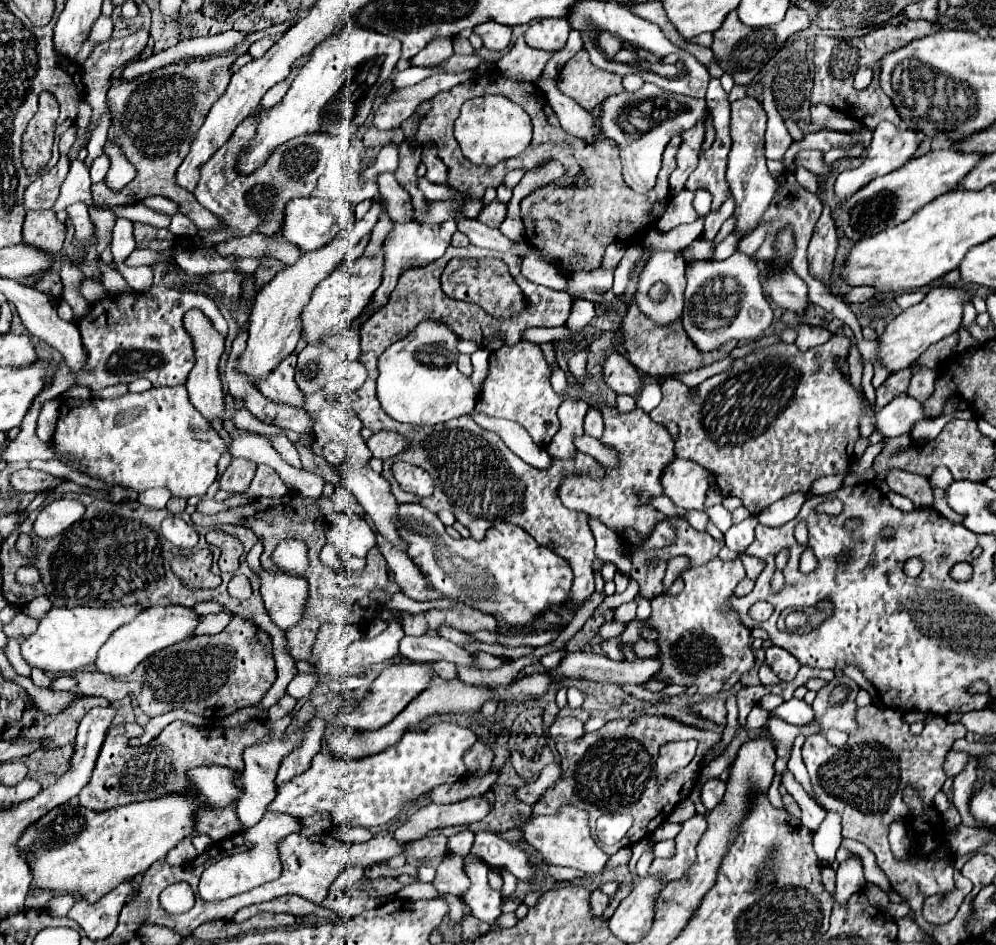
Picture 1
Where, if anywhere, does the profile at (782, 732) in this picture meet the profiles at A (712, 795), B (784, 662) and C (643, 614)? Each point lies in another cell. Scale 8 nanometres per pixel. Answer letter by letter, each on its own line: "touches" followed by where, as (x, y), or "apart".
A: apart
B: apart
C: apart

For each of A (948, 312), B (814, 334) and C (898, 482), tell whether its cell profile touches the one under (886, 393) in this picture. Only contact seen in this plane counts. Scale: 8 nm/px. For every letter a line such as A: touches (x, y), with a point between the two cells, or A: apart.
A: touches (900, 369)
B: apart
C: apart

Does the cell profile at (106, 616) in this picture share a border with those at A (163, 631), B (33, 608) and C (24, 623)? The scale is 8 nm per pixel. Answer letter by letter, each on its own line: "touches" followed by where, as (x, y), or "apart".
A: touches (112, 633)
B: touches (46, 613)
C: touches (33, 632)

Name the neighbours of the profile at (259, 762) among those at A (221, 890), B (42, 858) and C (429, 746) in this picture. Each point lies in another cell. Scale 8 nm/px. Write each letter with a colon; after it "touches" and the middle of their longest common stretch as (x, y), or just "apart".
A: touches (256, 823)
B: touches (243, 789)
C: touches (273, 800)

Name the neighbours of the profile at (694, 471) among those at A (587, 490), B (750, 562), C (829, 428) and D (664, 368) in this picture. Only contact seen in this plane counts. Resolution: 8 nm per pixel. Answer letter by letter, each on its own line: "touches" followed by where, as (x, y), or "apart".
A: touches (661, 474)
B: apart
C: touches (693, 461)
D: apart

